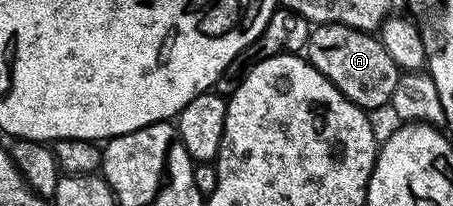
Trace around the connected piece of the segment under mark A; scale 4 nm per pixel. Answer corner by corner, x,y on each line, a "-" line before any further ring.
343,24
313,25
304,56
320,74
324,74
324,78
328,78
328,82
332,82
332,86
336,86
336,90
340,90
340,94
344,94
344,98
367,110
385,109
400,77
400,69
375,33
361,32

